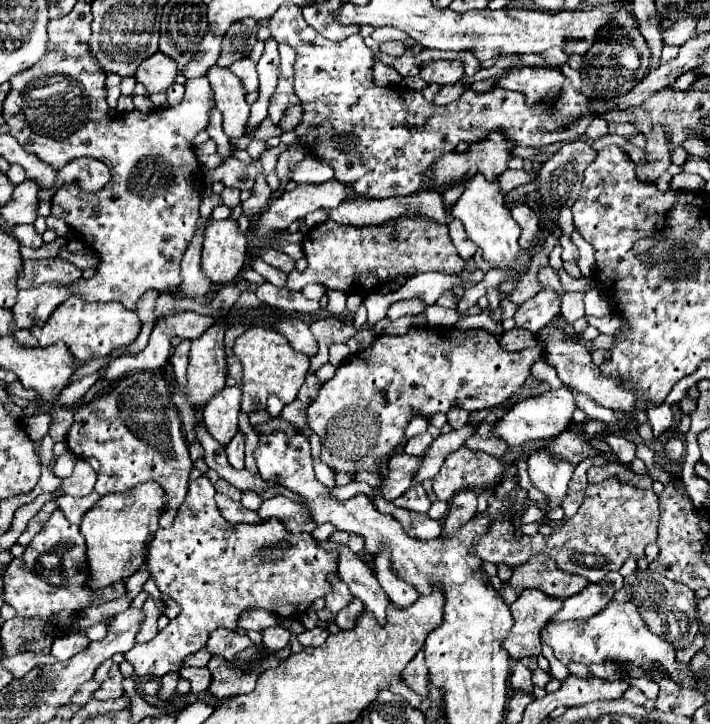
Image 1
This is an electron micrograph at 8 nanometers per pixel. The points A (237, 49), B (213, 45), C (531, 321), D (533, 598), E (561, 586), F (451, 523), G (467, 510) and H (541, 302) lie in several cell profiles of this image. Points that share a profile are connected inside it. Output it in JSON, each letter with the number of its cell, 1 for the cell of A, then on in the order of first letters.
{"A":1,"B":2,"C":3,"D":4,"E":5,"F":6,"G":6,"H":3}

